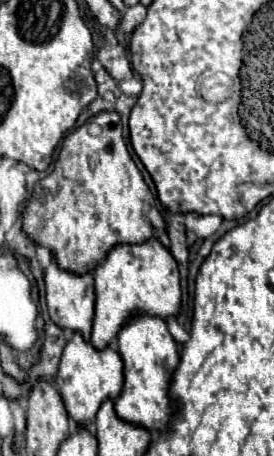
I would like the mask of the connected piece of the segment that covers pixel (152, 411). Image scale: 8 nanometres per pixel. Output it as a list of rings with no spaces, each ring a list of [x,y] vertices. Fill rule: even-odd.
[[[135,314],[129,318],[117,334],[117,350],[125,362],[125,384],[121,394],[115,398],[115,412],[121,420],[143,426],[147,430],[163,430],[169,420],[169,378],[175,366],[179,364],[179,346],[167,330],[167,324],[161,316]]]

